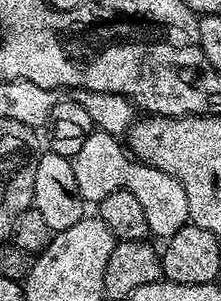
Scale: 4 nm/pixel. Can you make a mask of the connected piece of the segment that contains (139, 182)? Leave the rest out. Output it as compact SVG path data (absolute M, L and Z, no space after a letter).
M94 130L83 142L78 154L71 157L71 162L79 194L85 203L98 204L102 198L112 194L123 184L141 203L147 228L153 237L167 240L189 223L189 203L185 187L173 175L134 159L124 149L123 143L110 133Z

